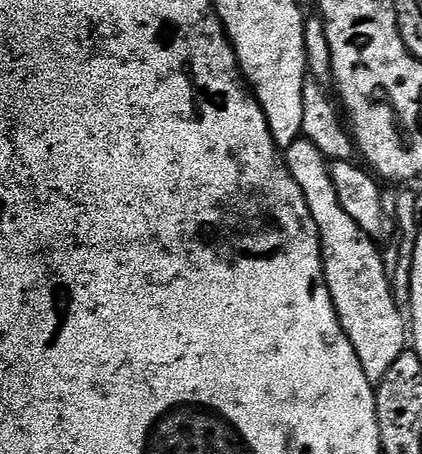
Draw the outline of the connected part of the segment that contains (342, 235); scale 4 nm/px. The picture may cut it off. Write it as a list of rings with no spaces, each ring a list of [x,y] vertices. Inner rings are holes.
[[[305,138],[295,140],[283,153],[283,158],[294,182],[302,186],[306,206],[310,206],[310,214],[320,231],[324,277],[342,330],[351,342],[354,354],[358,354],[358,362],[362,362],[366,378],[378,382],[406,351],[406,316],[400,313],[396,305],[396,296],[388,281],[390,273],[384,268],[381,249],[377,241],[369,238],[358,222],[354,222],[354,218],[342,210],[342,202],[338,202],[338,194],[334,190],[329,161],[316,145]]]

